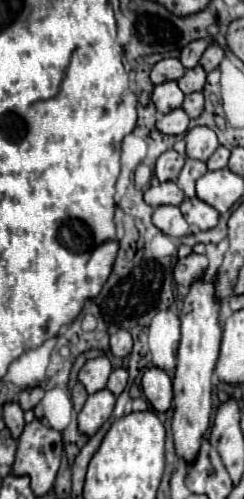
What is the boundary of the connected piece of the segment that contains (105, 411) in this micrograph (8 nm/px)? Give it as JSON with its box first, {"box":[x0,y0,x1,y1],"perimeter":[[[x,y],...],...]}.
{"box":[78,390,116,436],"perimeter":[[[98,390],[98,394],[90,394],[86,398],[84,408],[78,414],[78,428],[86,436],[92,436],[112,414],[116,404],[116,396],[110,390]]]}

